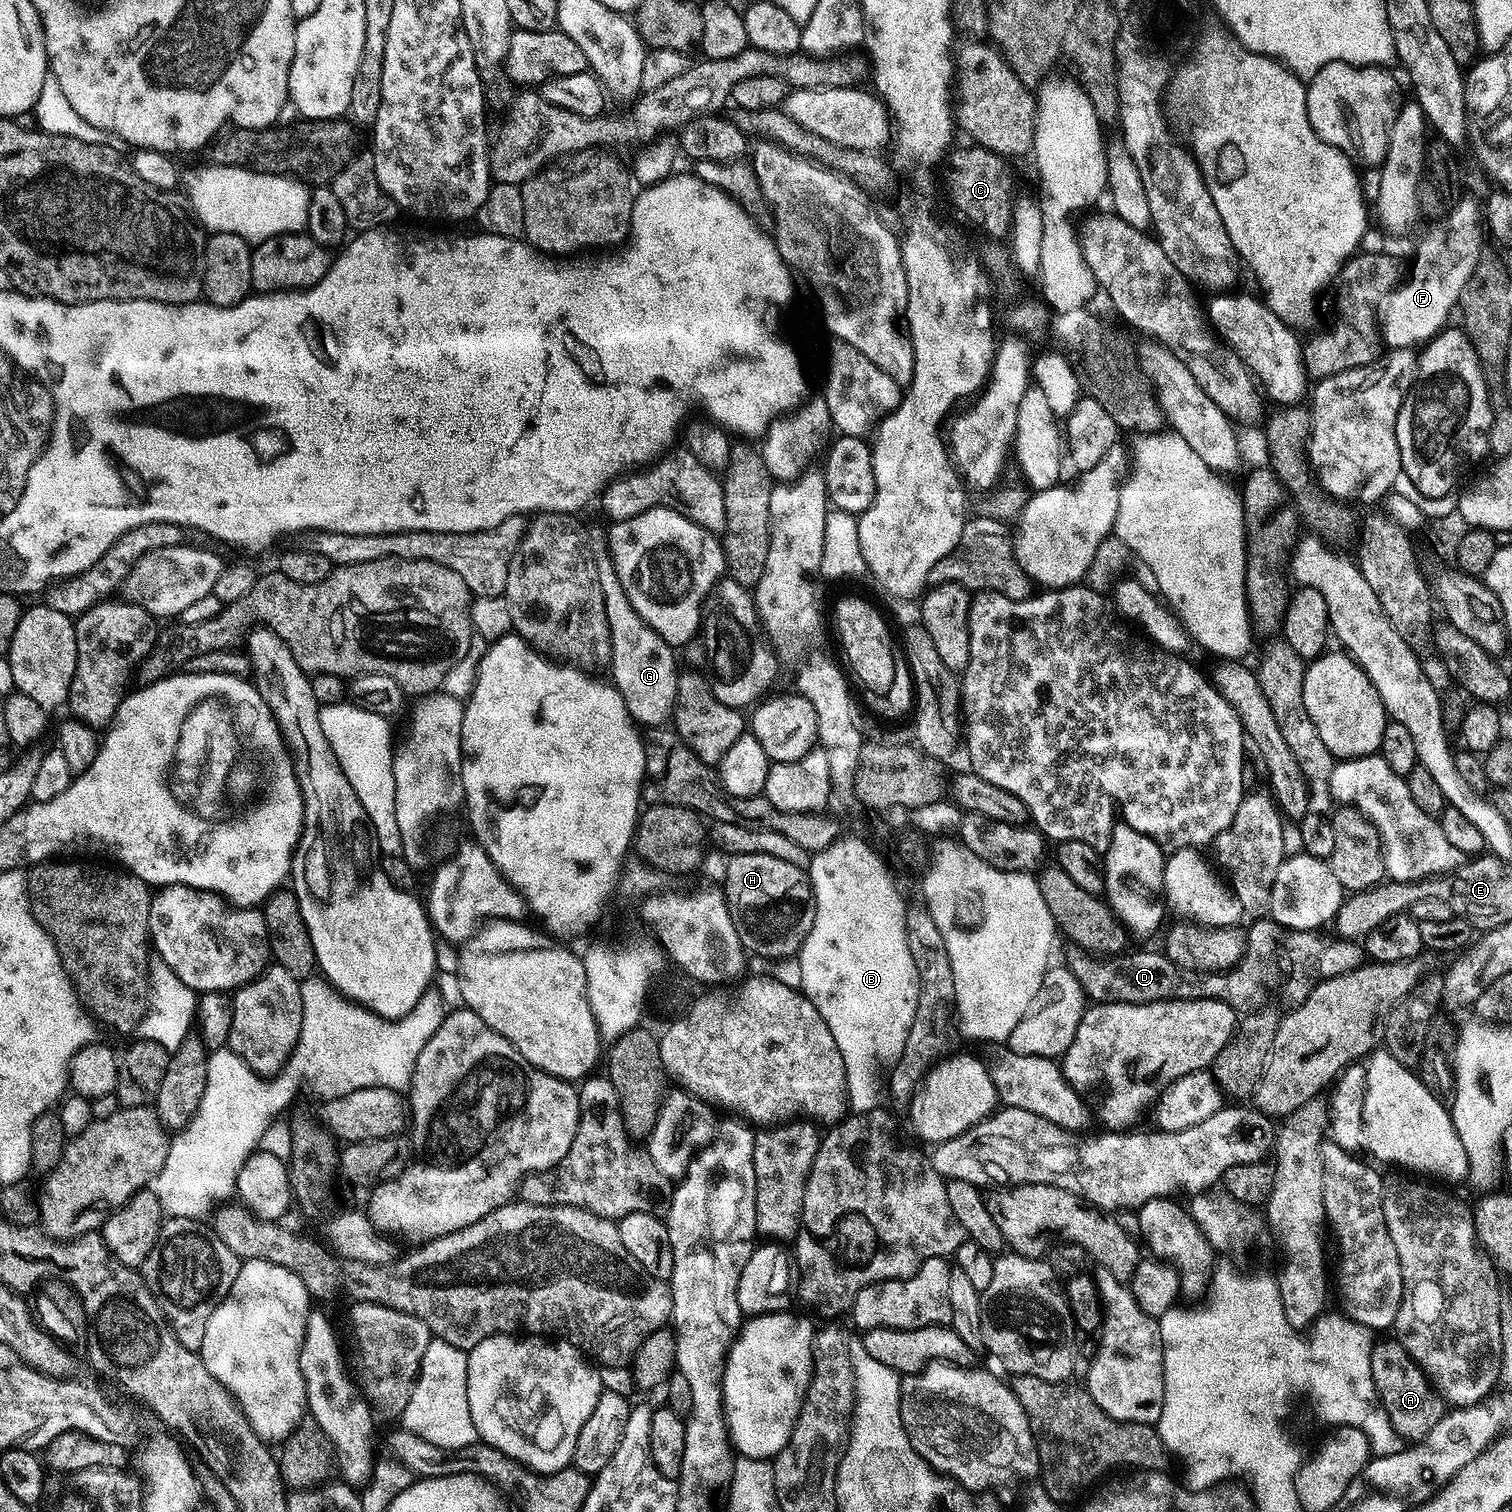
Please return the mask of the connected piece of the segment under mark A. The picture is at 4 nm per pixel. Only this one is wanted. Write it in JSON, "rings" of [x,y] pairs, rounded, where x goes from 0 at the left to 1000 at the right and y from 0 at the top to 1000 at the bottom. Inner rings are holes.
{"rings":[[[923,885],[915,886],[913,889],[913,887],[908,888],[906,903],[909,917],[924,949],[931,954],[940,953],[946,946],[948,946],[956,933],[956,927],[950,921],[950,916]]]}

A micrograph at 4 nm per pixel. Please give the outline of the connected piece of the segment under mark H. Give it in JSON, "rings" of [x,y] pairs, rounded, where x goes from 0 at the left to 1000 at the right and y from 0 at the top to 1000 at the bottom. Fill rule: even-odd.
{"rings":[[[510,565],[482,565],[481,572],[479,574],[479,585],[478,589],[481,601],[484,605],[485,612],[488,615],[489,625],[493,630],[503,632],[505,635],[521,635],[528,630],[530,623],[533,623],[533,618],[536,618],[537,610],[540,606],[540,597],[537,593],[537,583],[531,573],[526,572],[526,568],[519,569]]]}

